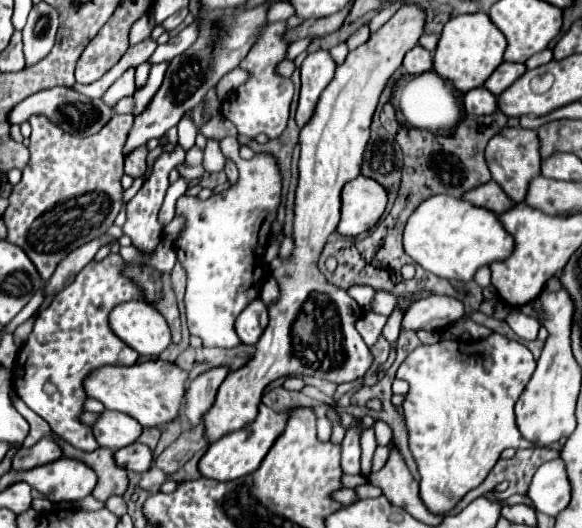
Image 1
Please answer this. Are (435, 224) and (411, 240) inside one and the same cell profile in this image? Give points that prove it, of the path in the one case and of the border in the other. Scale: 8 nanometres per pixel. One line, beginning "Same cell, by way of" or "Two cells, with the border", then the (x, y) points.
Same cell, by way of (426, 237)

